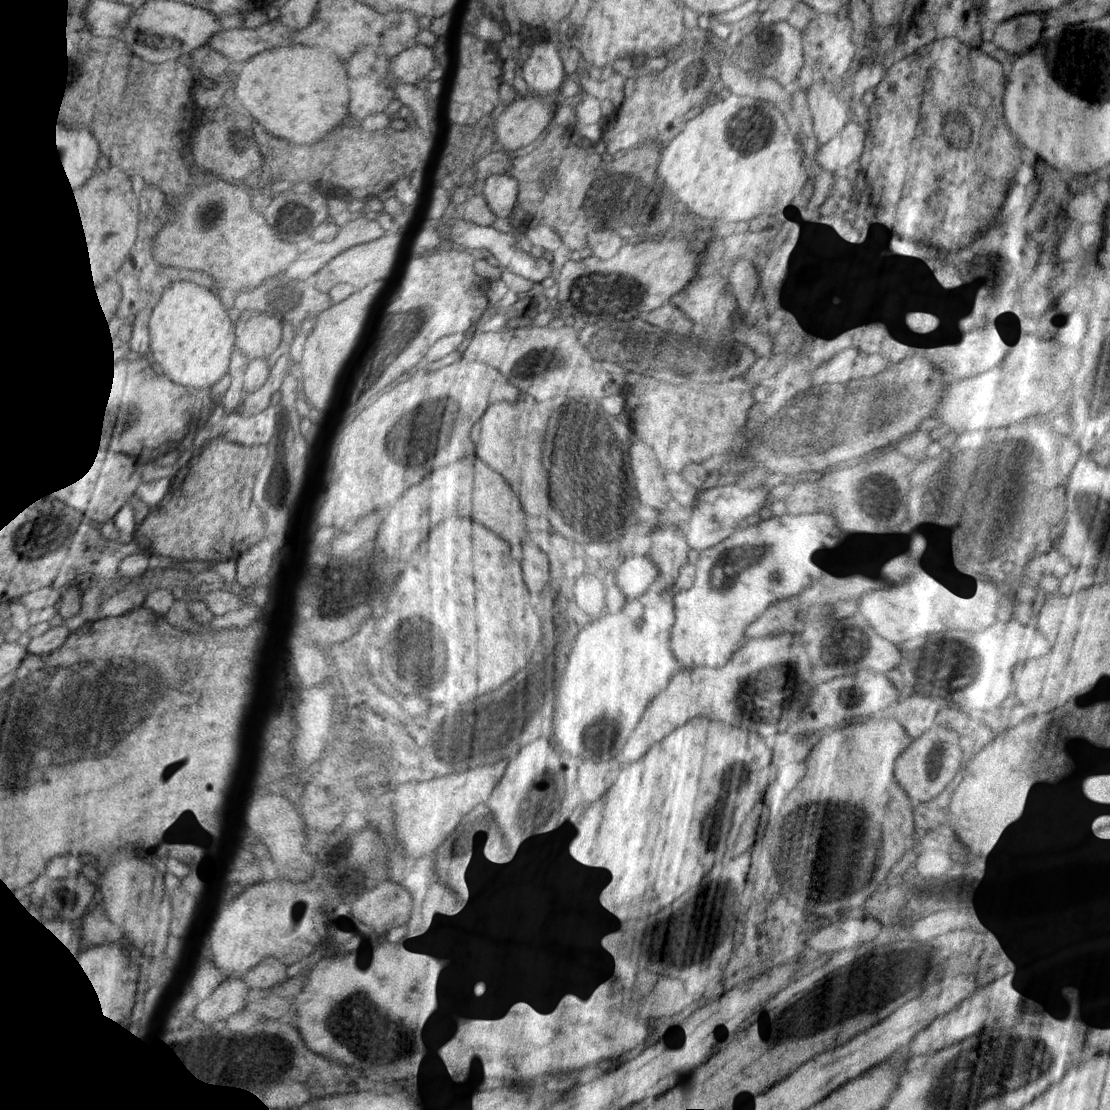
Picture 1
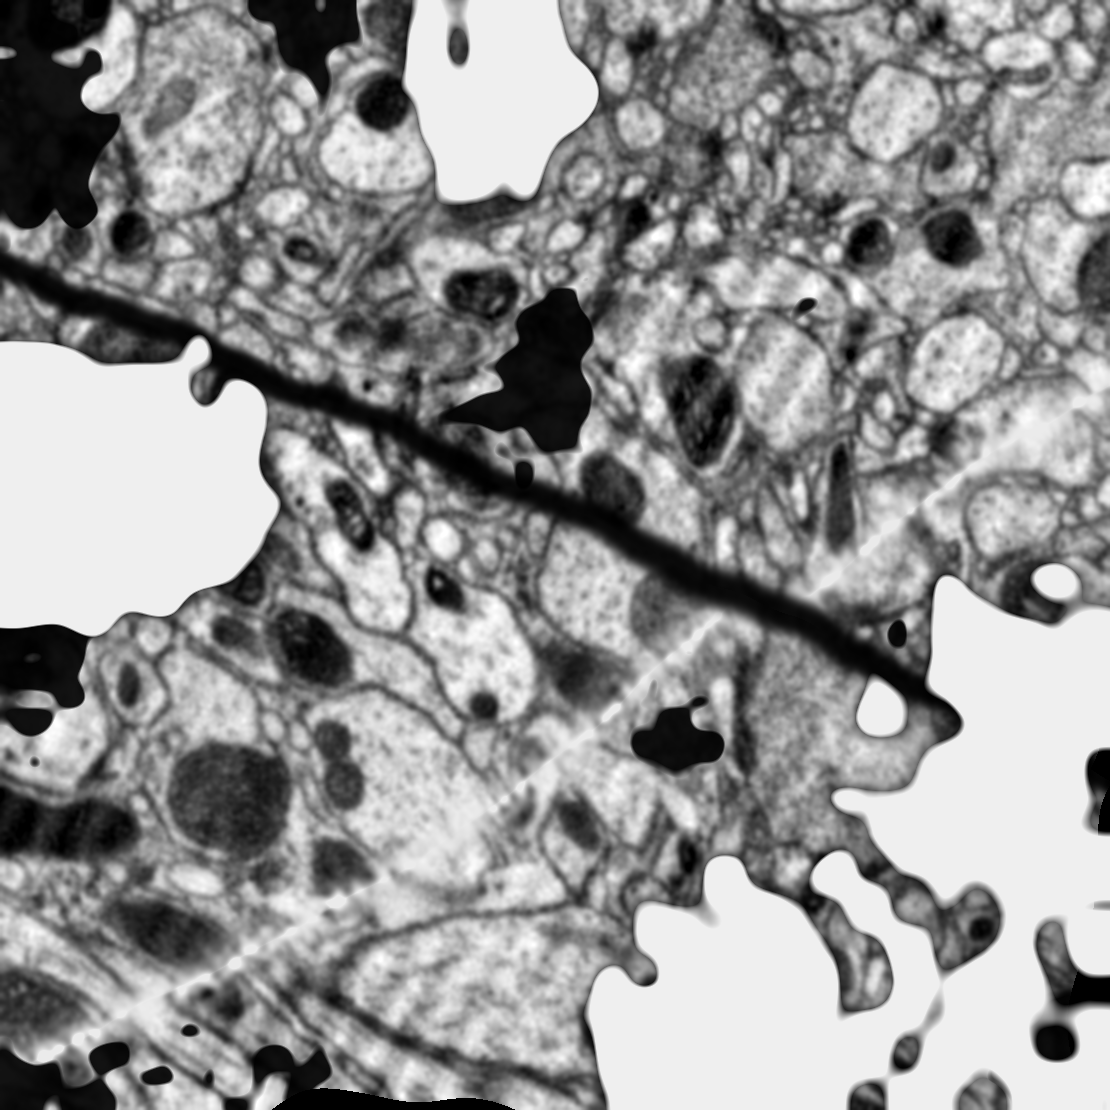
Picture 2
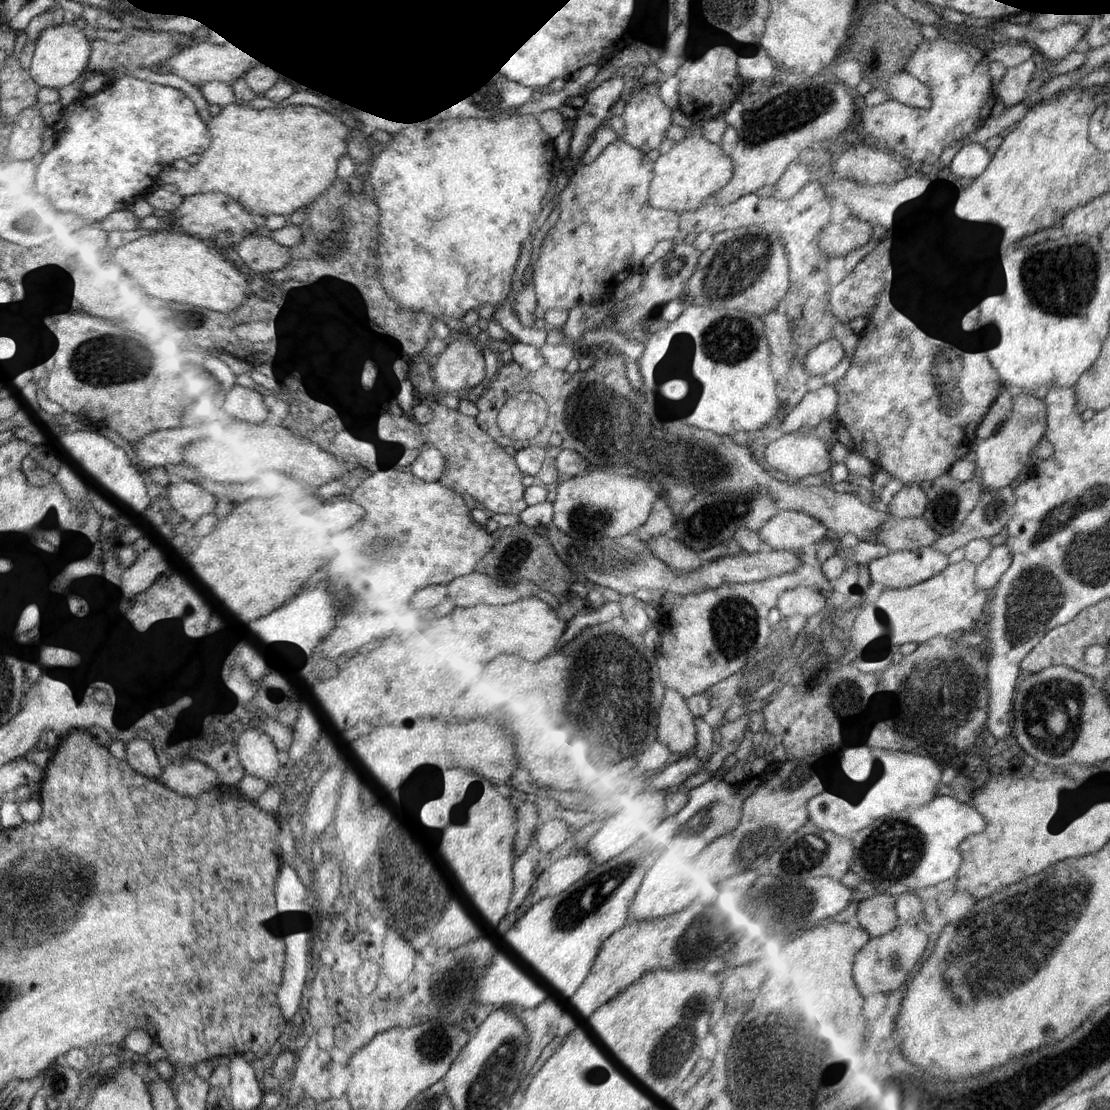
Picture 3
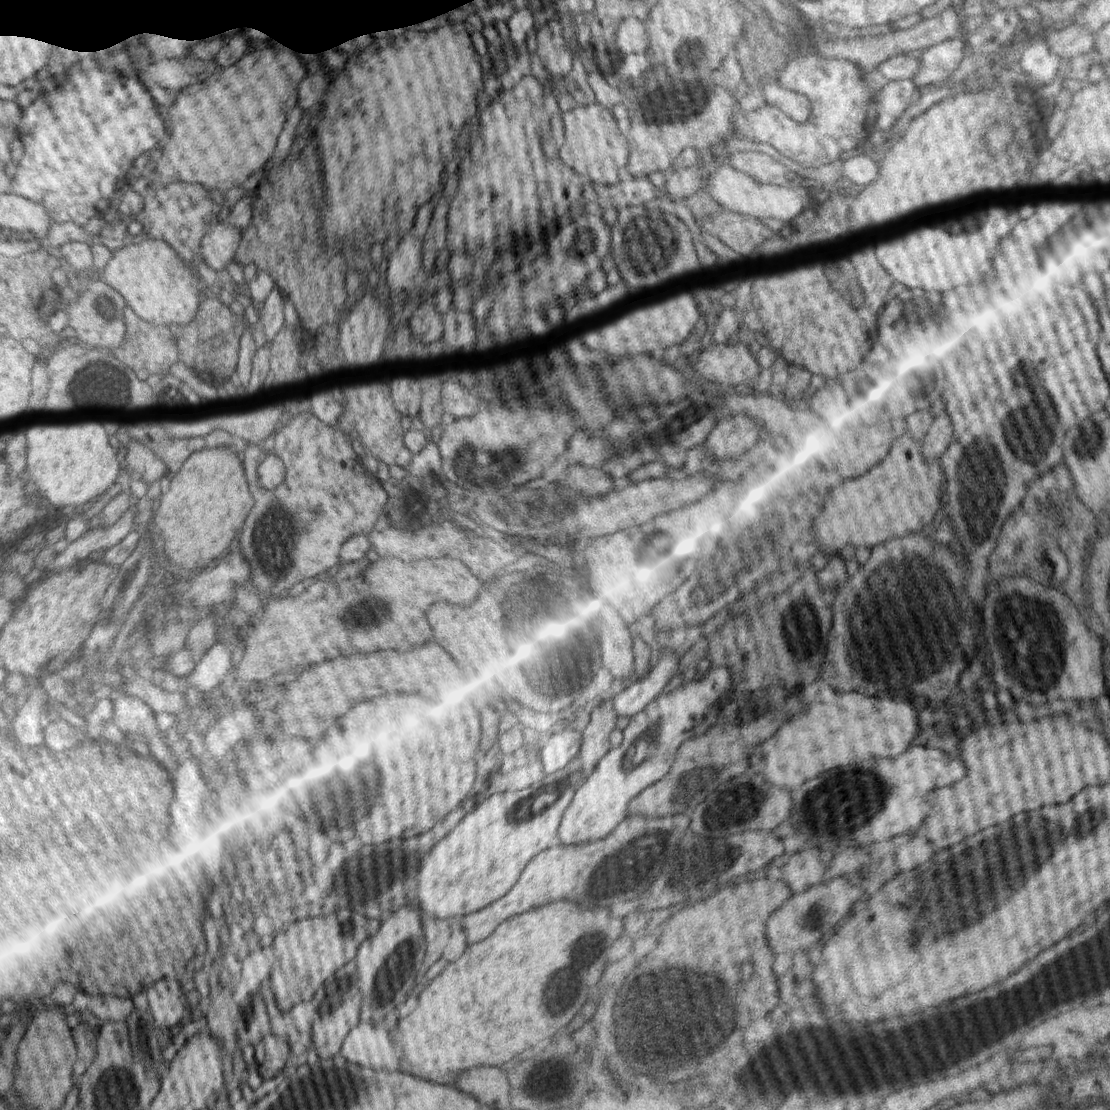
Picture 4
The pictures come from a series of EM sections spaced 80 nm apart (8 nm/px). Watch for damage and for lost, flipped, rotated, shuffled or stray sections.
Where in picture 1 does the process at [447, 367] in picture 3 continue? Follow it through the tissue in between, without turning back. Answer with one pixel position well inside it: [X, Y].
[522, 123]

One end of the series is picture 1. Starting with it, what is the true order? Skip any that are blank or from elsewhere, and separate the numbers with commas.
1, 2, 4, 3

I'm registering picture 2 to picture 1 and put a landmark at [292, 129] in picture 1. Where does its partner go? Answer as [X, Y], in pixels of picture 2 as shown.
[890, 147]

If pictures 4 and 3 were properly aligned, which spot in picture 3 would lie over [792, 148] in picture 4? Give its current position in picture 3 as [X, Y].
[910, 140]

